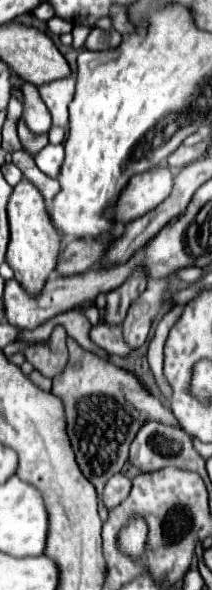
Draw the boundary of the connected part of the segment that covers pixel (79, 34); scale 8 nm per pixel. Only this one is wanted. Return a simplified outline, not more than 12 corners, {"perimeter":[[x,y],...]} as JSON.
{"perimeter":[[76,25],[72,29],[74,49],[80,49],[92,31],[90,27]]}

